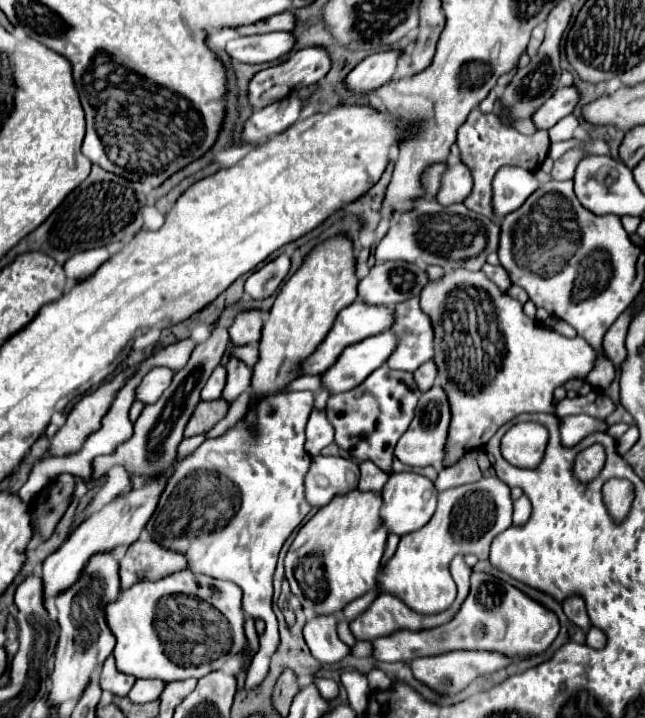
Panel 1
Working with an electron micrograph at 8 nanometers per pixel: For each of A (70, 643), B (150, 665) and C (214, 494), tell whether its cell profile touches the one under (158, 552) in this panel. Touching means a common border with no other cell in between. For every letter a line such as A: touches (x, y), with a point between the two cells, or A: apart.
A: touches (119, 576)
B: touches (154, 580)
C: touches (171, 549)

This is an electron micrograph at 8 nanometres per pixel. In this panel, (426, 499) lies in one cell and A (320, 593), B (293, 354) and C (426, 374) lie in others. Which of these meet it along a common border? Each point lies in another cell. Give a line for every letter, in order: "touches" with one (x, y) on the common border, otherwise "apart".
A: touches (381, 512)
B: apart
C: apart

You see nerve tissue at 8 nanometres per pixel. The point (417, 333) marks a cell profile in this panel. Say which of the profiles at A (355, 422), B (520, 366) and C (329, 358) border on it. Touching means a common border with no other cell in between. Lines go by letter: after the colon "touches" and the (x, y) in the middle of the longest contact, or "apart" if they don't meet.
A: touches (398, 369)
B: touches (432, 325)
C: touches (393, 319)

